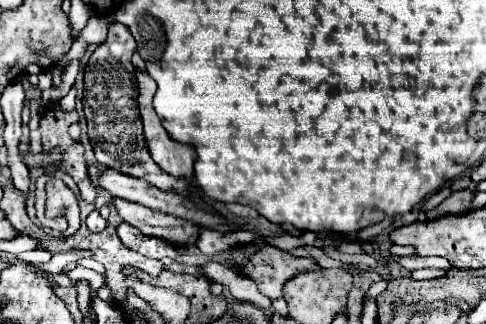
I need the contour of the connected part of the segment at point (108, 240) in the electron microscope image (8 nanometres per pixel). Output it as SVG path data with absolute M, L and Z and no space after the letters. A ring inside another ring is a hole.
M109 225L105 231L95 233L95 235L89 235L89 237L71 235L71 237L63 237L63 239L47 239L47 245L53 247L55 253L57 253L57 249L59 249L59 251L65 251L65 249L75 249L75 247L93 251L93 253L95 253L95 259L101 261L101 263L105 265L105 269L107 269L107 285L109 285L109 289L111 289L111 293L113 293L113 301L115 301L115 303L123 303L123 301L125 301L125 291L127 291L127 289L125 289L125 275L121 273L121 269L123 269L125 265L139 267L139 269L147 271L149 275L159 275L161 269L163 269L163 263L161 263L161 261L143 257L143 255L139 255L139 253L135 253L135 251L131 251L131 249L125 249L123 243L119 241L115 229L113 229L111 225Z

